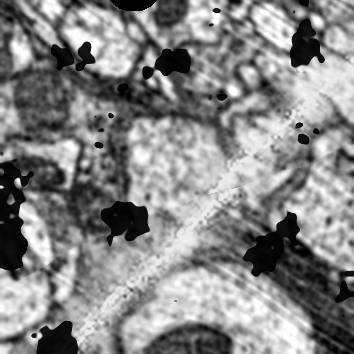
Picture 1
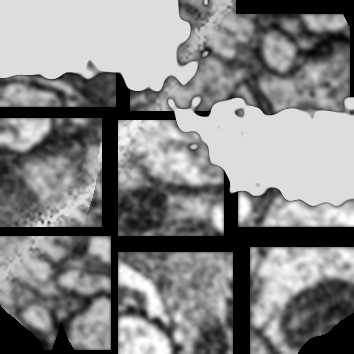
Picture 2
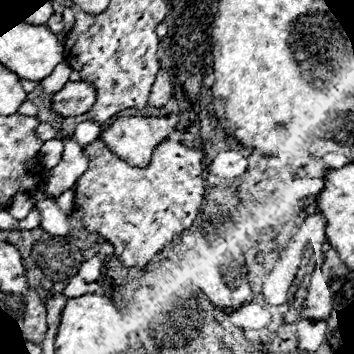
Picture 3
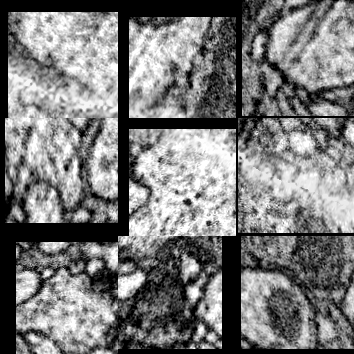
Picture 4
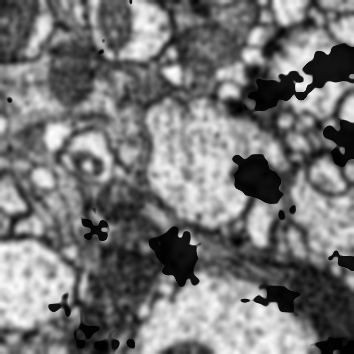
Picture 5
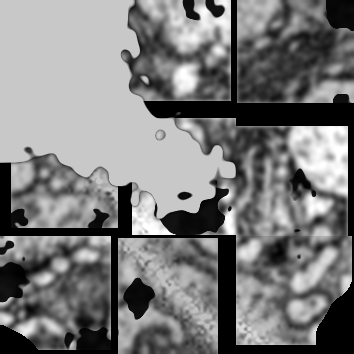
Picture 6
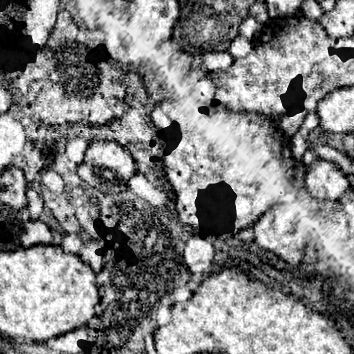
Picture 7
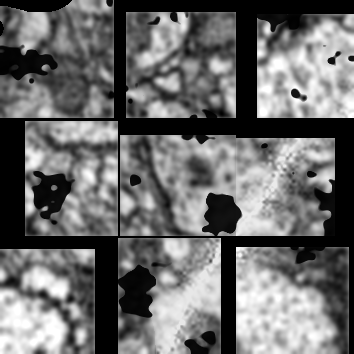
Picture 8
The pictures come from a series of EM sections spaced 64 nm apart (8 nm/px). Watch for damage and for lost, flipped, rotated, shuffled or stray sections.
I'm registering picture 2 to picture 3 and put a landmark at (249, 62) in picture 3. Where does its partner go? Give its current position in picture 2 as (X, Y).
(332, 211)

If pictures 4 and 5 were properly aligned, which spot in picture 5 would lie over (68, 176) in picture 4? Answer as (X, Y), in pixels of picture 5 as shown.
(299, 188)

